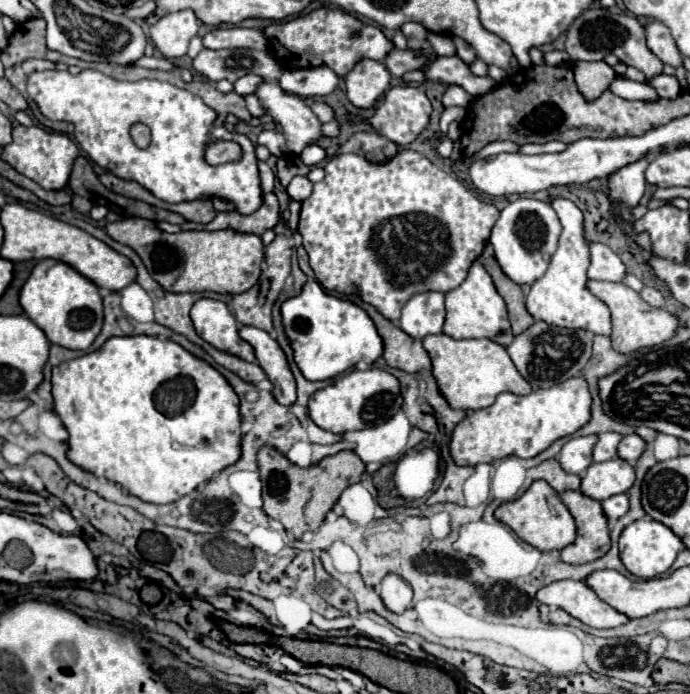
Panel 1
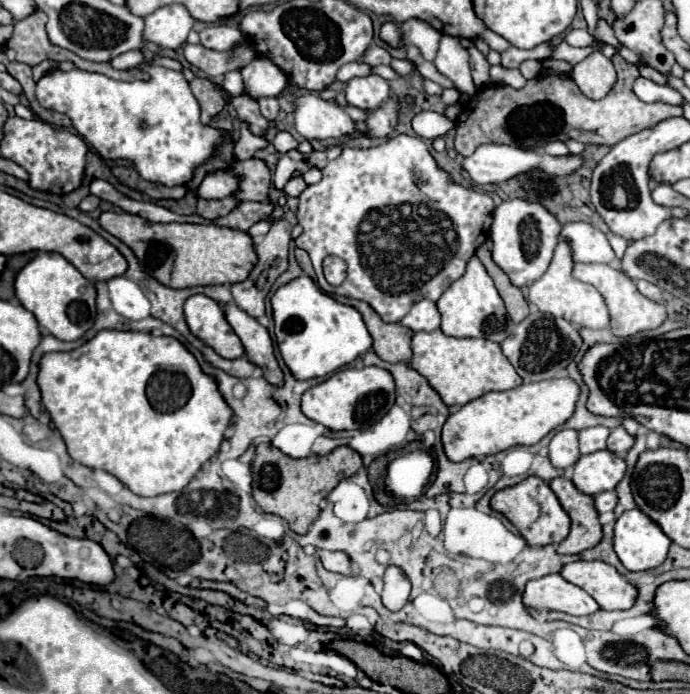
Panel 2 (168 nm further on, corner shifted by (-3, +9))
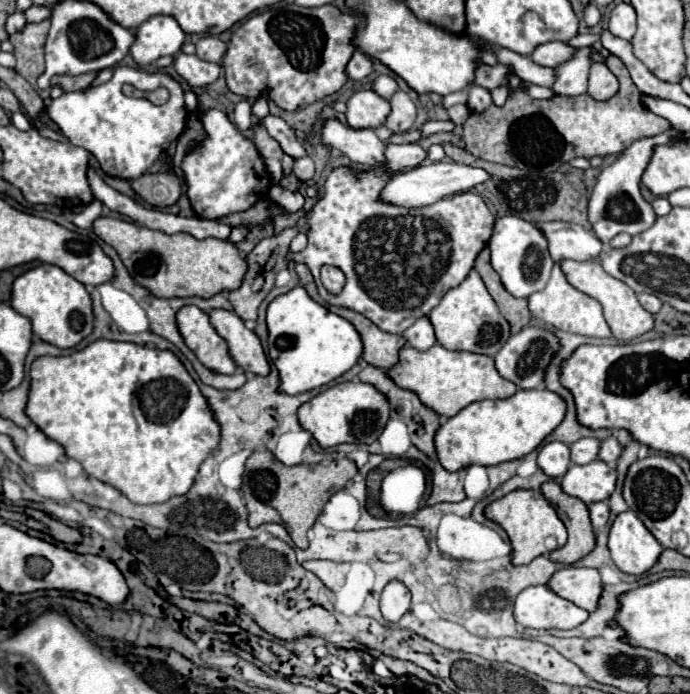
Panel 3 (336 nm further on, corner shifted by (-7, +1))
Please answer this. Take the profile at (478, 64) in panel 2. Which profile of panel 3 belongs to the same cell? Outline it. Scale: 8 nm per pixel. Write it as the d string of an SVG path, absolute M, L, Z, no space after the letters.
M469 87L469 109L473 113L483 113L491 105L491 93L483 87Z

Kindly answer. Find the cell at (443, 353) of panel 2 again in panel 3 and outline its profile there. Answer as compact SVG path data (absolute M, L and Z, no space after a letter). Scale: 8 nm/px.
M405 345L399 351L399 367L387 369L387 377L403 389L409 389L417 393L419 401L435 411L437 415L453 417L463 407L467 407L473 401L483 399L507 399L517 391L517 385L503 379L491 357L467 353L467 351L449 351L441 345L433 345L429 351L417 351L409 345Z

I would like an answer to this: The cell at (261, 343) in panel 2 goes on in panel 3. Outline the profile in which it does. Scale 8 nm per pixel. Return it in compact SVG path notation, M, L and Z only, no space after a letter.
M211 309L207 315L213 329L219 333L219 337L225 339L229 355L233 357L237 367L241 367L245 373L255 373L255 375L269 373L269 363L263 353L259 337L243 325L241 317L225 309Z

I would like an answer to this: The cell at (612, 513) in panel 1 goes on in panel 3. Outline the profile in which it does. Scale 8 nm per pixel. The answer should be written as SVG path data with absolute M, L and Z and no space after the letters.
M607 501L591 503L587 509L589 509L589 517L591 517L593 529L599 529L599 527L603 527L607 523L607 519L609 519L609 505L607 505Z

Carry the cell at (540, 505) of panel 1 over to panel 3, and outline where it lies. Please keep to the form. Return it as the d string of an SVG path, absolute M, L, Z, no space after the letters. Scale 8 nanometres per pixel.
M517 489L507 493L505 497L493 501L491 505L485 507L485 517L499 523L511 543L511 563L513 565L525 565L531 563L535 557L545 555L549 549L545 541L553 537L557 541L557 547L563 547L567 541L567 529L557 517L555 509L549 505L549 501L541 495L541 491L527 491L527 489Z

